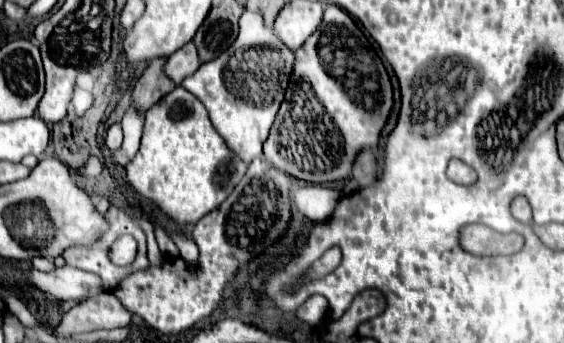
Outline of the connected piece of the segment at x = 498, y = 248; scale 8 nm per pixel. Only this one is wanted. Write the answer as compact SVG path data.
M468 224L460 230L462 250L476 256L492 254L514 254L522 248L520 234L500 234L482 224Z

